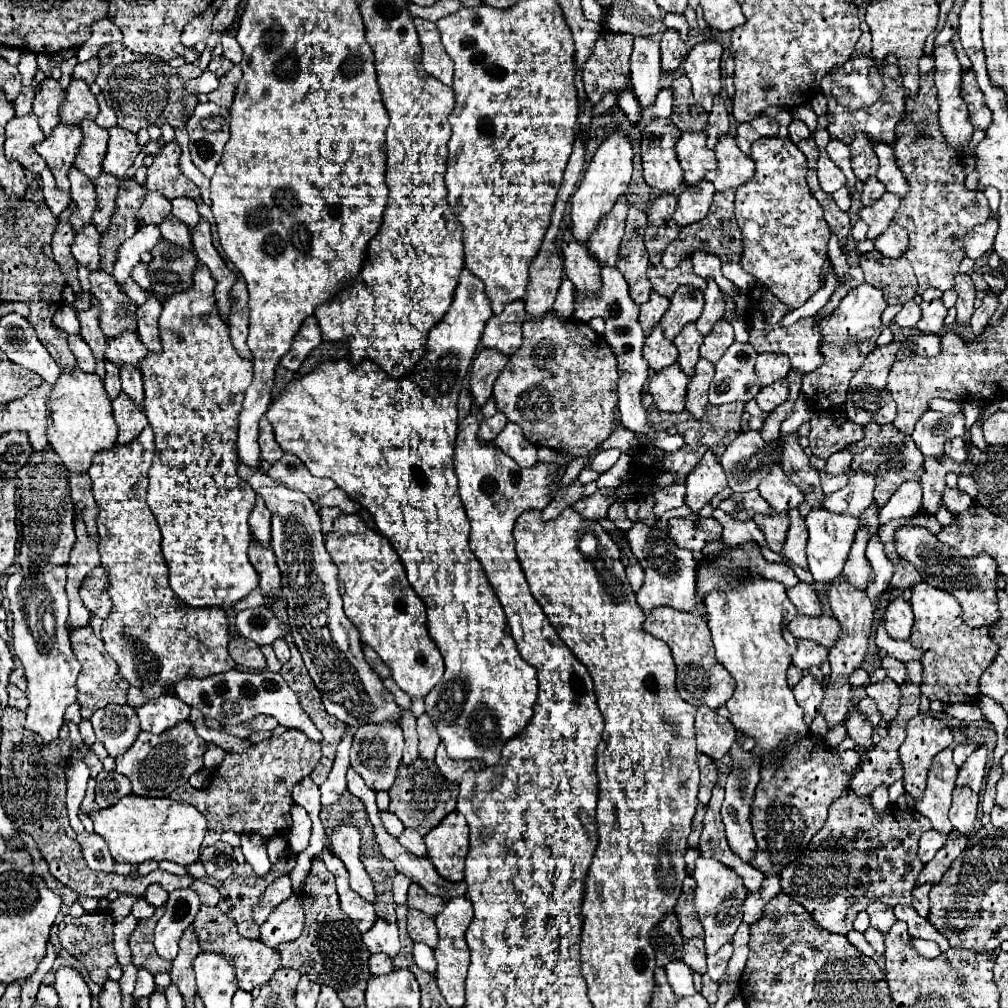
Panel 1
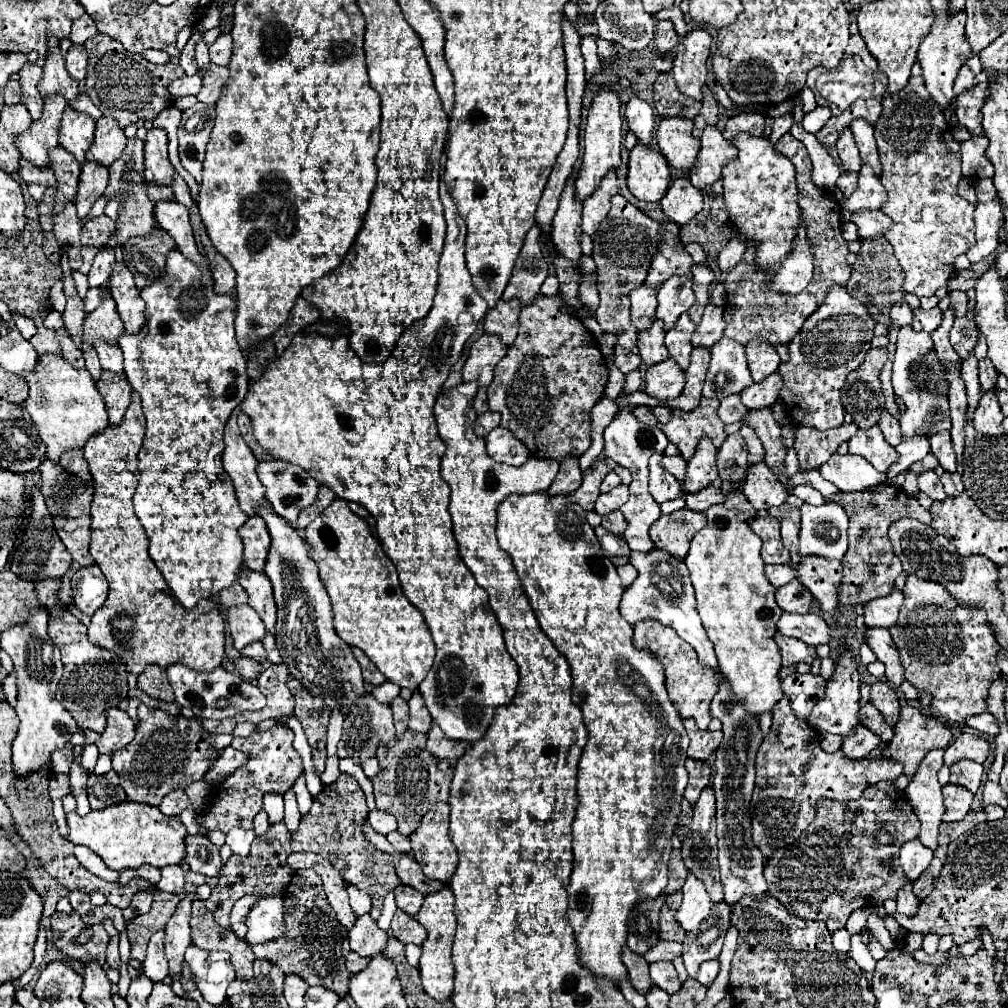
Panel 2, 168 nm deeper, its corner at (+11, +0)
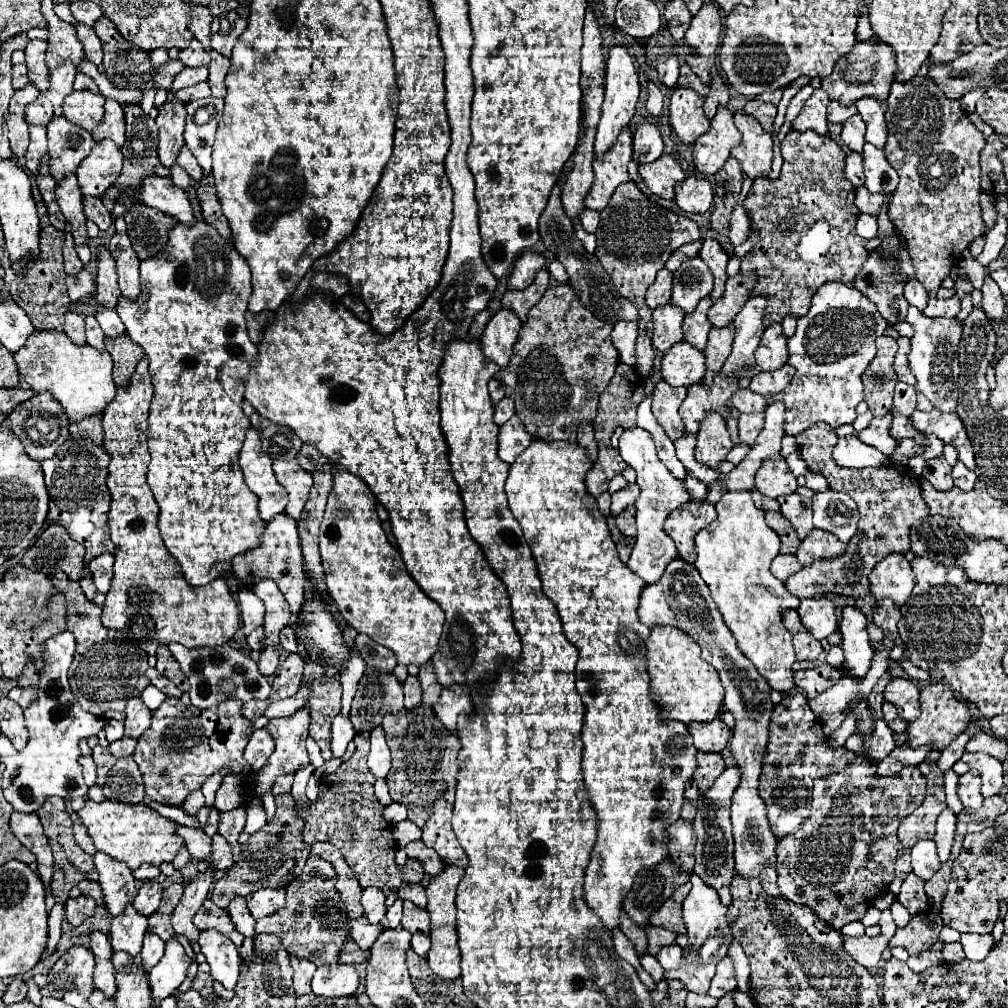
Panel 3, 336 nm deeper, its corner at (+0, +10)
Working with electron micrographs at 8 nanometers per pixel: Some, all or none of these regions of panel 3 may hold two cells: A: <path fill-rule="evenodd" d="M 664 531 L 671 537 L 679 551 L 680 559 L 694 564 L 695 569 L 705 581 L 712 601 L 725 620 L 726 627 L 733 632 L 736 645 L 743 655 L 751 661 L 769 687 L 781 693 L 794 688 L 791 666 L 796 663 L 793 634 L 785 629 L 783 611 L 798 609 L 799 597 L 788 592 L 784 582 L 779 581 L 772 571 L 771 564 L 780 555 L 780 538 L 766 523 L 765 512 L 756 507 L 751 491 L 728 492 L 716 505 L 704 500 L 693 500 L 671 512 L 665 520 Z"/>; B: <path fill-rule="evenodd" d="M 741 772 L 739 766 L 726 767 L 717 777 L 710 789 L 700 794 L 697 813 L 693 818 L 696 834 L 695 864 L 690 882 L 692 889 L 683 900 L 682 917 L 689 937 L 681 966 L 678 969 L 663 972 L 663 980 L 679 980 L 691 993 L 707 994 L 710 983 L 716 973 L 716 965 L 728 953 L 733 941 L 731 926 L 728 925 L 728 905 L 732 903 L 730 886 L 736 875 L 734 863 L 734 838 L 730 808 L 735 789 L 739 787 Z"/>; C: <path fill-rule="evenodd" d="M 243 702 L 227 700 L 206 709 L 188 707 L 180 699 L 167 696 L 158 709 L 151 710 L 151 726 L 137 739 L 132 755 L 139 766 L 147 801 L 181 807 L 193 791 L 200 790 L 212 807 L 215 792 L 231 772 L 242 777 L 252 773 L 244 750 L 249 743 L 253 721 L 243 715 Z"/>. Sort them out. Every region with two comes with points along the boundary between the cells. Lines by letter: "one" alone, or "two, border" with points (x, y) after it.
A: two, border (714, 505), (716, 516), (693, 539), (694, 563)
B: two, border (693, 872), (709, 885), (718, 895), (718, 898), (727, 906)
C: two, border (229, 771), (224, 767), (213, 773), (202, 784), (200, 789)

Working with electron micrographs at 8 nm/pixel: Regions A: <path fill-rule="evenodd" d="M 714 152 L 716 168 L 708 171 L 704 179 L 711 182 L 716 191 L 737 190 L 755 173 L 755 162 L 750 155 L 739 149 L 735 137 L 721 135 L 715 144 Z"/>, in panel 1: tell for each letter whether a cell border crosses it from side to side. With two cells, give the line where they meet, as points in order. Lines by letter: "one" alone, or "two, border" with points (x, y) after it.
A: one

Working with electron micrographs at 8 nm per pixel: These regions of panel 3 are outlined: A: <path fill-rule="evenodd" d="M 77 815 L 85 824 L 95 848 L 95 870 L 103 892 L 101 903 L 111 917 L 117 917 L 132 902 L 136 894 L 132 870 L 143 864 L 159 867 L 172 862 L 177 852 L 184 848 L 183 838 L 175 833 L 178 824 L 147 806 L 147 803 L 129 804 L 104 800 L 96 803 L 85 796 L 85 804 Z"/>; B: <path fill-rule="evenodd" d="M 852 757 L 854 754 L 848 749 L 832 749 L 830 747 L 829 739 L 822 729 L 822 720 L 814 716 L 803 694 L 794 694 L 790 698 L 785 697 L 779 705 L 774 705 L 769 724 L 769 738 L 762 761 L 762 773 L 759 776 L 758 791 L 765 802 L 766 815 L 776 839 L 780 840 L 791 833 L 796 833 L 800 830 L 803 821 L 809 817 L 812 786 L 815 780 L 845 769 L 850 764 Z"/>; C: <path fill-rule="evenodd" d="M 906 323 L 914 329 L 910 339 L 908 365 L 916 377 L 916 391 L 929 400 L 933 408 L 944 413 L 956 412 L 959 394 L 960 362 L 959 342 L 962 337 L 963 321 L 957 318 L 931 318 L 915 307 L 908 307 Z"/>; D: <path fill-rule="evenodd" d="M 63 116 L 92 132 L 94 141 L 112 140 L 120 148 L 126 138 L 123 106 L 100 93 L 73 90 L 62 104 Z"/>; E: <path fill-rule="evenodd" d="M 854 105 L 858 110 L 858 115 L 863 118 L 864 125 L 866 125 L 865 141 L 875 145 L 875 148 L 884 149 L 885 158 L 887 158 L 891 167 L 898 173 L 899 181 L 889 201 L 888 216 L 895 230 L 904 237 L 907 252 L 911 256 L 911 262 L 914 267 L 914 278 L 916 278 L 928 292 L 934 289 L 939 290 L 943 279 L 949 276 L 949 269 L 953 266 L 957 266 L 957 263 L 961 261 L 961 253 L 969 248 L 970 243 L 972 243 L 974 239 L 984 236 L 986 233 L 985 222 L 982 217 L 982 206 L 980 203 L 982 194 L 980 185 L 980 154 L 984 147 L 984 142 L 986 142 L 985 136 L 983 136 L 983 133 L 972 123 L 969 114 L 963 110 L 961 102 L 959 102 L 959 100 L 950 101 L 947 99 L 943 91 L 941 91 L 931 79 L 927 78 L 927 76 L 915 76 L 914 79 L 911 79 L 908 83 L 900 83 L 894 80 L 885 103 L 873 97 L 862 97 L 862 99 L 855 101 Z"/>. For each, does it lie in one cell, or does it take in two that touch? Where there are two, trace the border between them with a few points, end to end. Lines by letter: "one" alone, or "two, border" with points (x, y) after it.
A: two, border (97, 850), (123, 862), (132, 869)
B: one
C: one
D: two, border (106, 99), (103, 105), (102, 118), (93, 132)
E: two, border (885, 103), (886, 139), (884, 148)

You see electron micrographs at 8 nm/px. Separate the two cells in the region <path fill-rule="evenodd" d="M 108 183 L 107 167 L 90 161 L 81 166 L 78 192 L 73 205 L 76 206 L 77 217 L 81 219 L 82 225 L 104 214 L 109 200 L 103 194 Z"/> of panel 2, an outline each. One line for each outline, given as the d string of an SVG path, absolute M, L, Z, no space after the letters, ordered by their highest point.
M90 161L81 166L78 192L73 204L76 206L78 218L84 219L90 213L94 202L103 196L108 183L109 171L107 167Z
M106 196L99 197L95 202L94 205L92 205L92 209L90 210L90 213L84 219L81 219L81 224L83 225L86 223L86 221L90 221L90 219L93 219L94 217L100 216L104 214L104 211L106 209L106 204L108 204L108 199Z

